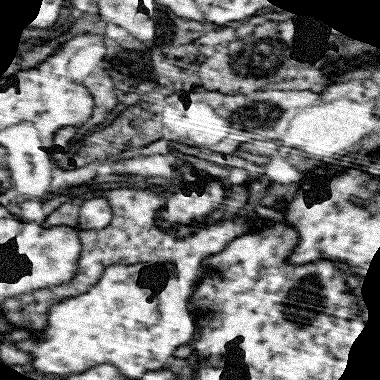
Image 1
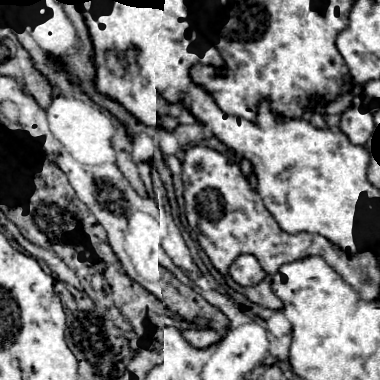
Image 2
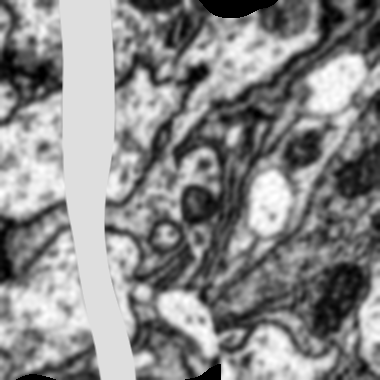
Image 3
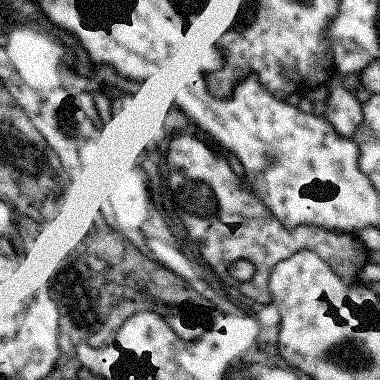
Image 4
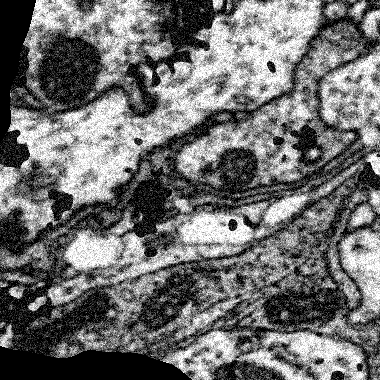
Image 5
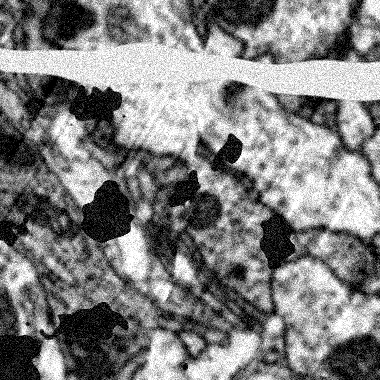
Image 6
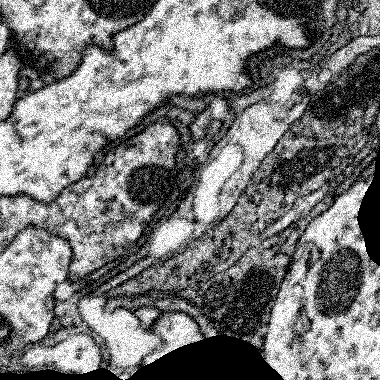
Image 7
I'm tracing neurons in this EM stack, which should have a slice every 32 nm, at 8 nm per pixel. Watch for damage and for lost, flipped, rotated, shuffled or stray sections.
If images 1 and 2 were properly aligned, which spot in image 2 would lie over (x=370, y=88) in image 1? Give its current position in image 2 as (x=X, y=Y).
(x=27, y=115)

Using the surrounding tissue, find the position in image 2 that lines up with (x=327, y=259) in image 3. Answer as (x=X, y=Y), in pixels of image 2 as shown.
(x=103, y=307)

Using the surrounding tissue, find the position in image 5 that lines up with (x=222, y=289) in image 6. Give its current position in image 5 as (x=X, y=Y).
(x=321, y=174)

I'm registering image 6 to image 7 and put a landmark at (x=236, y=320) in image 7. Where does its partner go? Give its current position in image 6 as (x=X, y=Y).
(x=97, y=369)

